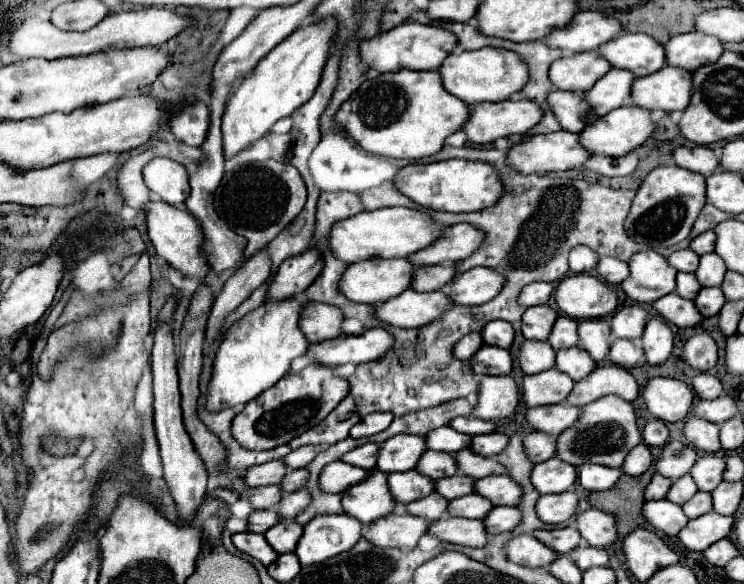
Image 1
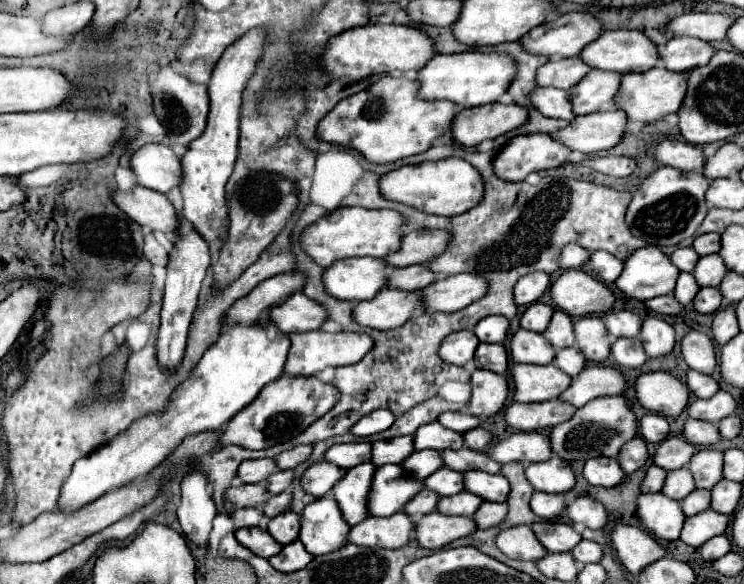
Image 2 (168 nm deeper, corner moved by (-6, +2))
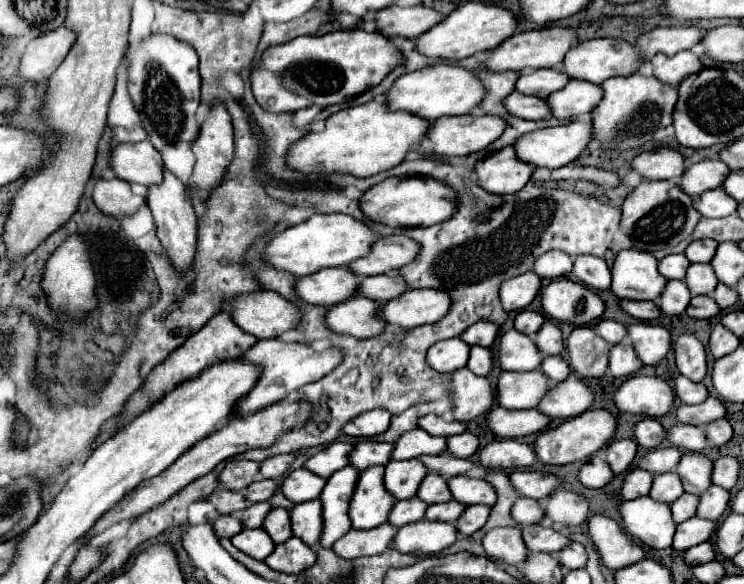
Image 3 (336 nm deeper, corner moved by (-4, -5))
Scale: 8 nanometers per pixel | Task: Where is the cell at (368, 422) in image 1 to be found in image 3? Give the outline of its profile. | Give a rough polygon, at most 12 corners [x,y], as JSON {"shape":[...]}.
{"shape":[[373,409],[343,427],[349,437],[381,435],[391,413]]}

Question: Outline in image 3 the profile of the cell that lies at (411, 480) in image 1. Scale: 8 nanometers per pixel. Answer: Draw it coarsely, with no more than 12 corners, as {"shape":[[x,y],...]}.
{"shape":[[383,467],[361,473],[349,517],[355,529],[387,521],[395,497]]}

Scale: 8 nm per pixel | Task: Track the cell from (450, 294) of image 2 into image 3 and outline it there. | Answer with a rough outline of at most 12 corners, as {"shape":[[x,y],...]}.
{"shape":[[409,289],[381,317],[403,329],[441,321],[451,307],[443,289]]}

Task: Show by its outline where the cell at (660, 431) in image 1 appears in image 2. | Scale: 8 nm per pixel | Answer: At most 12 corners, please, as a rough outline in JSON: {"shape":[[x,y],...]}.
{"shape":[[647,414],[639,420],[645,442],[661,442],[669,424],[661,414]]}

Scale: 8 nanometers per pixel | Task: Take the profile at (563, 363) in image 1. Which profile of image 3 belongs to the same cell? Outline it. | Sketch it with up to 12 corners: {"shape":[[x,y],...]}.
{"shape":[[545,357],[541,369],[557,383],[571,375],[565,357]]}

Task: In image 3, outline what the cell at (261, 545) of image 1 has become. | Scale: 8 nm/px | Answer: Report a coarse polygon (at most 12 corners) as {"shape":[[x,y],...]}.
{"shape":[[243,529],[231,541],[239,551],[265,561],[275,543],[263,529]]}

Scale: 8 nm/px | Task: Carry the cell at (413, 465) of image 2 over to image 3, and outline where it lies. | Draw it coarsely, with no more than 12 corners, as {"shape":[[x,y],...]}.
{"shape":[[419,459],[385,465],[385,487],[411,499],[427,467]]}

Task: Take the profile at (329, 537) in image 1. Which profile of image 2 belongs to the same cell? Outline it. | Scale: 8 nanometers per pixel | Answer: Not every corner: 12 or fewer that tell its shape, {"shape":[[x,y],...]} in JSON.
{"shape":[[333,496],[307,504],[299,540],[313,556],[347,544],[349,526]]}

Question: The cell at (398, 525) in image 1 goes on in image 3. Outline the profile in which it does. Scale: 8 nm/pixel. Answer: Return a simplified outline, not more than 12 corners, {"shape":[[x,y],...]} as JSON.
{"shape":[[383,523],[369,531],[351,529],[333,551],[345,559],[391,549],[397,529]]}

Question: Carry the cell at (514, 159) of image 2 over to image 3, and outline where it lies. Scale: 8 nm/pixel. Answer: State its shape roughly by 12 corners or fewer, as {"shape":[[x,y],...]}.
{"shape":[[515,147],[477,161],[489,193],[517,193],[535,165],[515,159]]}

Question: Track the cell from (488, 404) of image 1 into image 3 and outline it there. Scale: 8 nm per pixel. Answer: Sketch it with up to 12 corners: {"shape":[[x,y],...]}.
{"shape":[[455,371],[457,421],[469,423],[493,407],[487,377]]}

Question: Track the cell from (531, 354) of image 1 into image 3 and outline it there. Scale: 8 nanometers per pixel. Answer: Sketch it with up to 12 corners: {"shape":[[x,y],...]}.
{"shape":[[501,335],[499,365],[505,371],[533,371],[543,353],[529,335]]}

